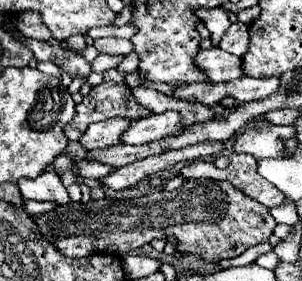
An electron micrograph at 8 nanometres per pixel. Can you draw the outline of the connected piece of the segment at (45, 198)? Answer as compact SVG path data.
M44 172L34 180L20 178L18 188L22 192L22 198L40 200L40 202L56 202L56 204L70 202L66 186L60 182L60 176L56 172Z

